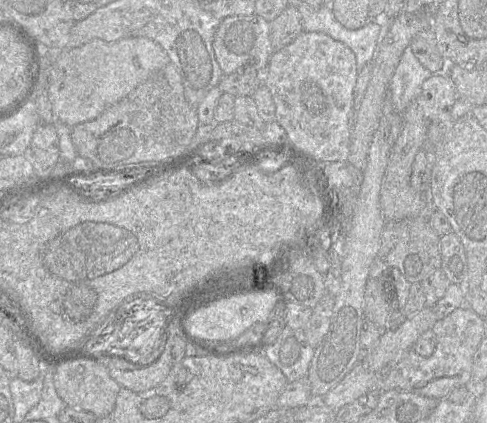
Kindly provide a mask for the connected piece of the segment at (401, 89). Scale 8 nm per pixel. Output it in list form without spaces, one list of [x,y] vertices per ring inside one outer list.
[[[407,46],[390,81],[390,100],[394,110],[402,113],[420,94],[424,81],[432,75],[419,62],[412,47]]]

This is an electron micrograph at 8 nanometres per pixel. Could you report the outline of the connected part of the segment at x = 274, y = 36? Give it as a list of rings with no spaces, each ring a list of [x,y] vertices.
[[[289,5],[270,22],[270,40],[273,52],[290,44],[302,31],[301,14],[297,7]]]

